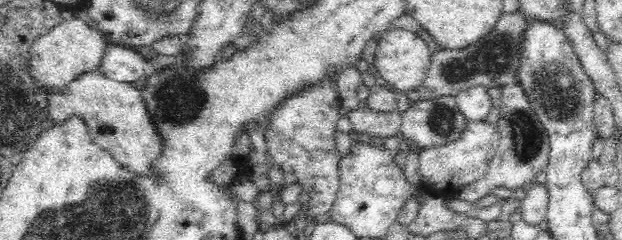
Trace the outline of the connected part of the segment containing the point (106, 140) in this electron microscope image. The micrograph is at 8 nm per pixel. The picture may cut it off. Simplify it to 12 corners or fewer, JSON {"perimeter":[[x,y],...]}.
{"perimeter":[[85,72],[48,93],[48,120],[79,116],[93,143],[151,175],[161,151],[134,83]]}

